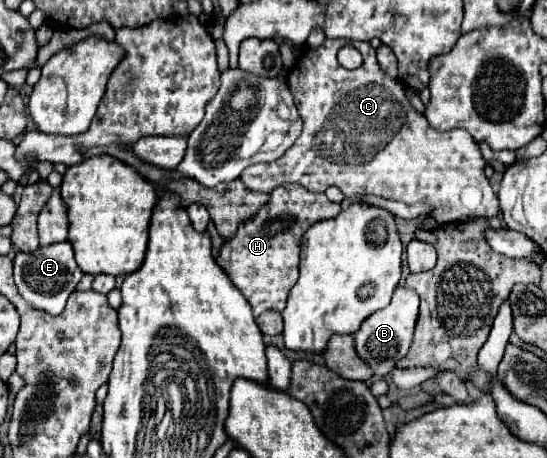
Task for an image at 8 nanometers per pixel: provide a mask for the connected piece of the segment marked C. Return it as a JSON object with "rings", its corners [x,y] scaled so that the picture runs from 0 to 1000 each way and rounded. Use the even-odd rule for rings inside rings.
{"rings":[[[596,85],[581,107],[556,103],[552,124],[530,151],[527,190],[556,264],[552,295],[512,347],[453,365],[439,382],[439,395],[450,404],[450,413],[494,426],[512,404],[548,400],[563,417],[592,421],[603,404],[611,404],[633,430],[658,430],[665,421],[680,421],[742,448],[782,443],[790,452],[786,469],[801,483],[801,491],[848,483],[856,474],[910,474],[914,439],[892,386],[885,382],[888,352],[867,303],[845,282],[830,282],[823,290],[801,290],[786,282],[779,255],[764,251],[746,225],[739,186],[728,172],[713,172],[698,159],[687,133],[687,111],[676,103],[676,94],[640,85]],[[633,98],[647,98],[665,124],[665,138],[647,155],[622,146],[622,138],[614,133],[618,107]],[[687,312],[706,317],[684,338]]]}

